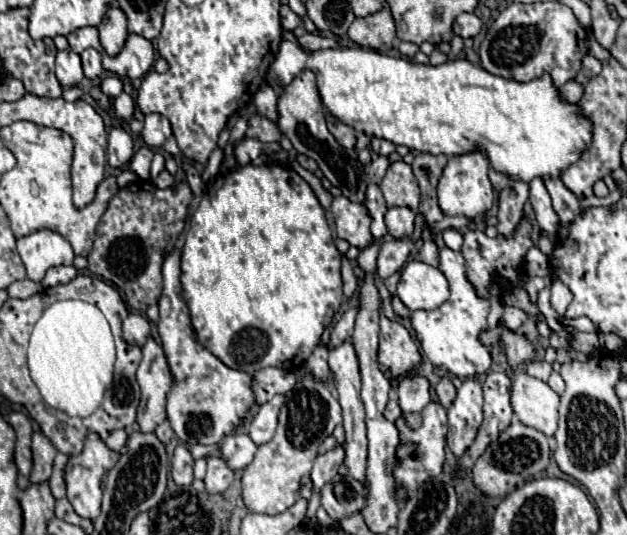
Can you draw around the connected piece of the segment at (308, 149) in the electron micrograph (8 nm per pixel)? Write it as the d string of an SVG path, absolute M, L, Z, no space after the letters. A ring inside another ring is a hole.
M305 69L301 71L289 85L283 85L279 91L279 99L277 99L277 113L279 113L279 121L277 127L279 131L291 141L291 145L315 159L319 163L319 169L323 171L323 175L331 181L333 187L341 189L341 193L355 201L355 203L363 203L365 201L365 189L367 189L367 181L365 181L365 171L363 165L357 159L357 153L351 149L343 149L335 137L327 131L327 123L325 123L325 109L315 85L315 73Z

